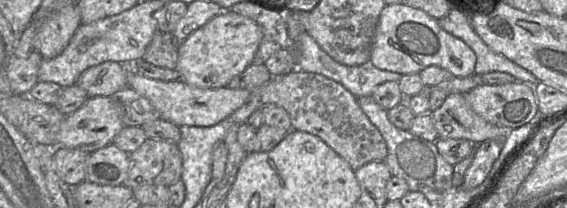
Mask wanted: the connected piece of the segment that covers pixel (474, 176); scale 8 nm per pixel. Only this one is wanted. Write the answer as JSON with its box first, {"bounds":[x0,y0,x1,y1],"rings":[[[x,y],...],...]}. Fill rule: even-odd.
{"bounds":[462,139,502,190],"rings":[[[488,139],[475,145],[475,156],[471,165],[466,170],[462,186],[466,190],[480,186],[502,150],[502,141]]]}

